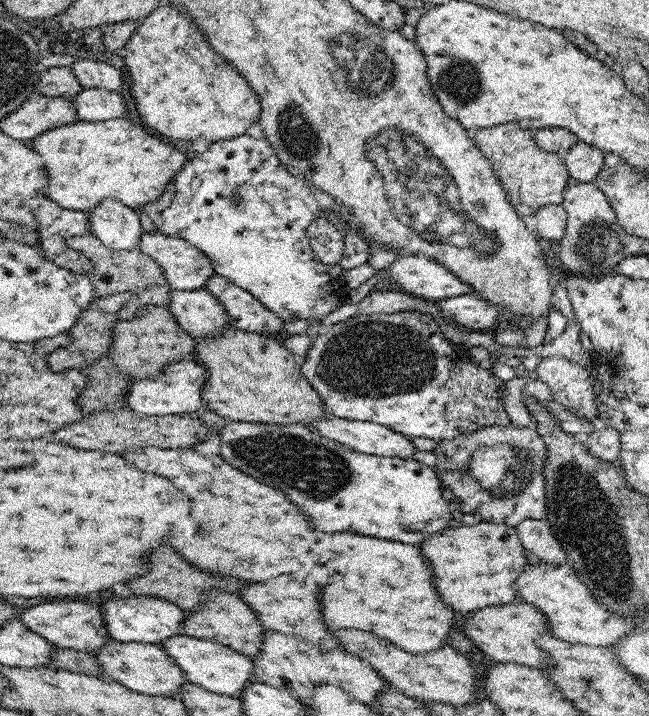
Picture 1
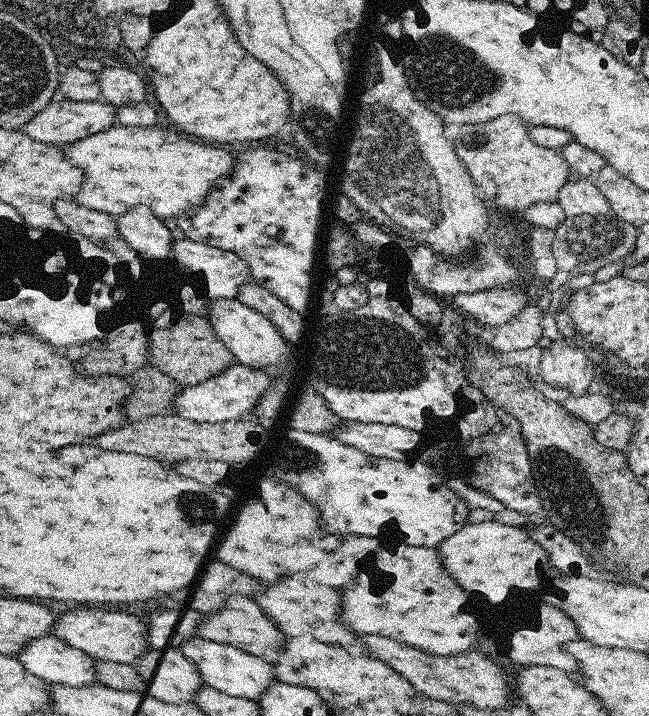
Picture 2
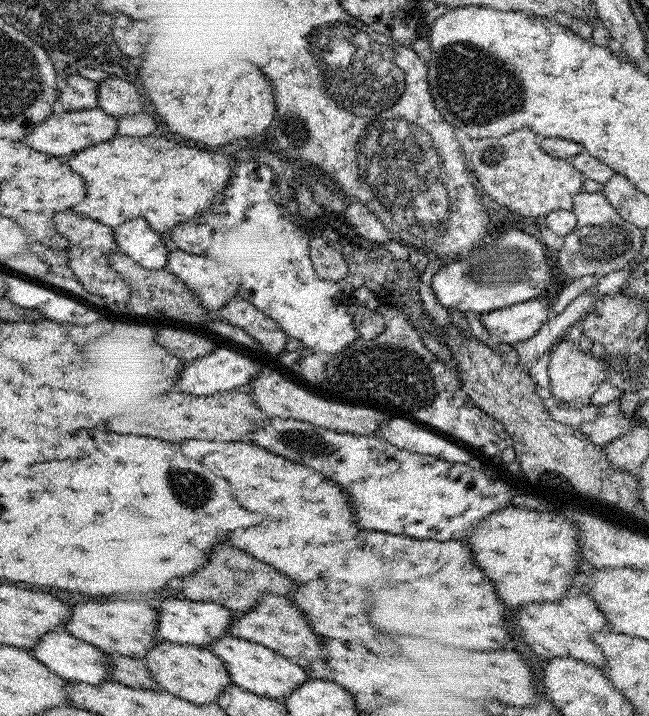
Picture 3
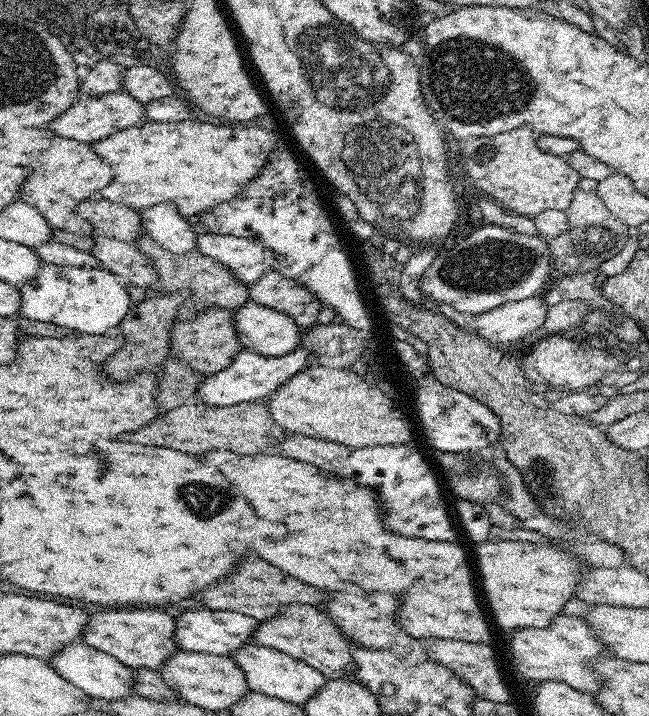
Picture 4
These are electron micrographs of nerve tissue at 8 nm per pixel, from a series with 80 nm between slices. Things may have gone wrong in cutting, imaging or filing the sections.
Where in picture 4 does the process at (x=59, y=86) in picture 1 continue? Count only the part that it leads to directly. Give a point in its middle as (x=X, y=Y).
(x=106, y=78)

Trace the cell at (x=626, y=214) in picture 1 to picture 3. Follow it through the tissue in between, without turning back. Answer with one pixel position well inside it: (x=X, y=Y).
(x=638, y=209)

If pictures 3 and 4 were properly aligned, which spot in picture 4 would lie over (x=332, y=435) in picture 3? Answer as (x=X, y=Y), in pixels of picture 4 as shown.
(x=343, y=443)

